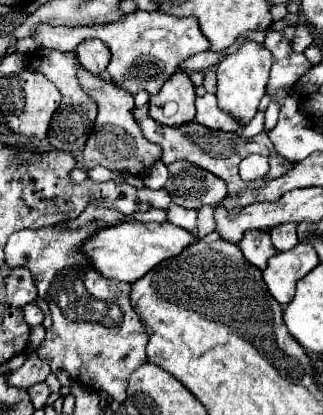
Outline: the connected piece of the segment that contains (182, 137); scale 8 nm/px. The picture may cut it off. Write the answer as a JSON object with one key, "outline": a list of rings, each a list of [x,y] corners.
{"outline":[[[141,106],[141,108],[133,108],[133,116],[135,120],[139,122],[141,130],[143,130],[143,136],[147,136],[147,140],[151,140],[153,144],[159,144],[163,148],[163,156],[161,160],[165,164],[171,164],[175,160],[189,160],[193,164],[197,164],[199,168],[203,170],[209,170],[211,174],[219,176],[221,180],[225,180],[227,188],[229,188],[229,196],[235,196],[241,188],[245,188],[245,182],[241,180],[239,176],[239,170],[237,170],[237,164],[247,158],[249,154],[263,154],[269,158],[269,172],[267,172],[267,178],[269,176],[277,176],[277,174],[285,174],[287,170],[291,170],[291,162],[285,160],[283,156],[279,154],[273,154],[271,148],[267,144],[261,144],[257,140],[243,140],[237,132],[221,132],[221,130],[211,130],[211,128],[205,128],[201,126],[199,122],[189,122],[181,128],[167,128],[167,126],[161,126],[159,122],[155,122],[153,118],[149,118],[147,114],[147,106]]]}

